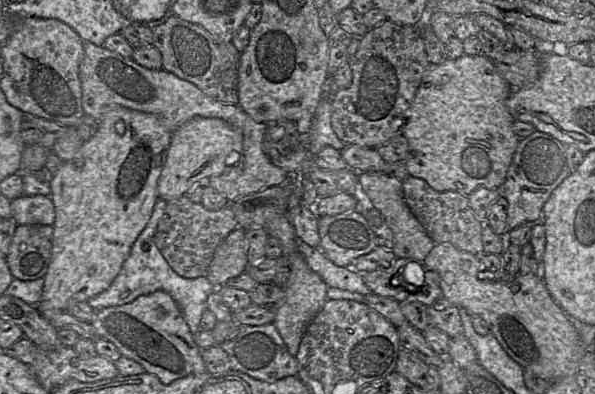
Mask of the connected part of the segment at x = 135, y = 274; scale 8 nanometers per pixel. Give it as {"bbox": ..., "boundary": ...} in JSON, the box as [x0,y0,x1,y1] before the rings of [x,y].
{"bbox":[87,197,217,334],"boundary":[[[158,197],[147,225],[133,243],[129,256],[123,262],[119,274],[109,288],[90,298],[87,302],[94,310],[101,310],[111,306],[127,304],[141,295],[148,295],[157,290],[163,290],[169,293],[176,302],[191,333],[194,334],[200,332],[199,326],[202,314],[208,309],[208,296],[215,292],[217,288],[207,279],[207,277],[189,279],[179,276],[169,266],[161,251],[156,246],[154,236],[158,222],[164,214],[166,207],[167,201]]]}

